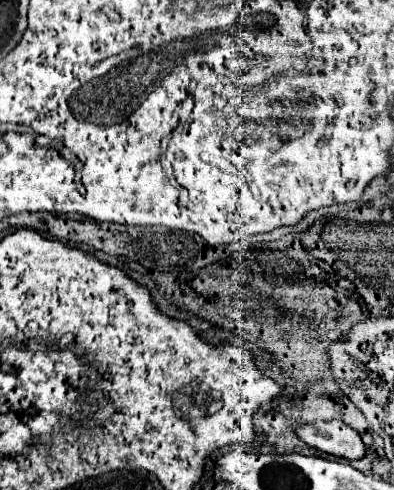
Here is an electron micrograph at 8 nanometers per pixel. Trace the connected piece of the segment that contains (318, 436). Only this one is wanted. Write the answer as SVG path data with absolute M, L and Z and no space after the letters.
M320 421L316 425L298 425L296 433L308 445L346 459L364 457L366 449L360 435L340 421Z

